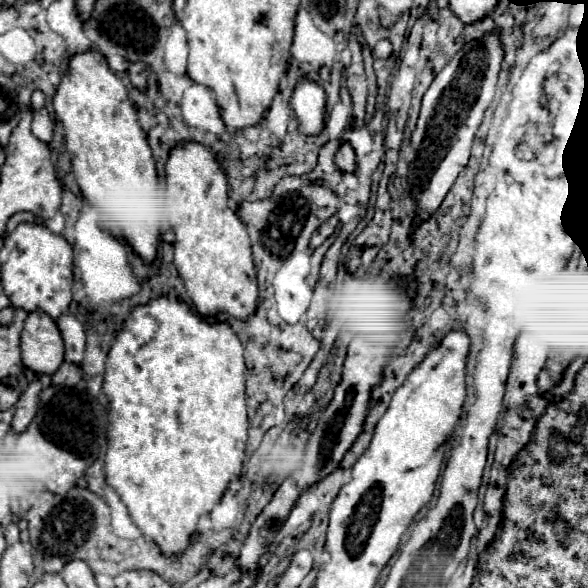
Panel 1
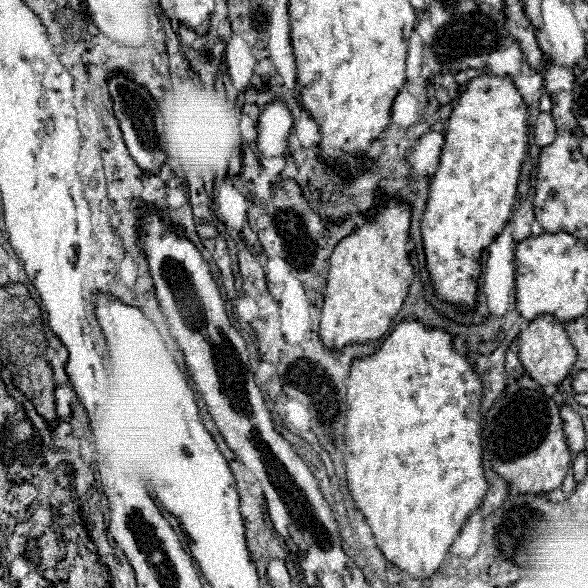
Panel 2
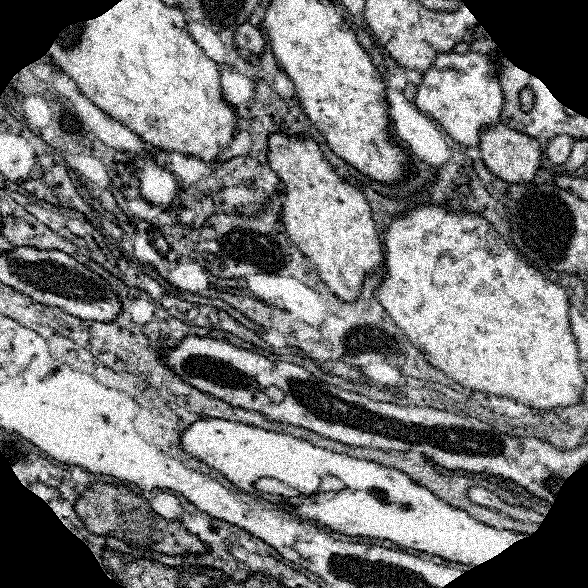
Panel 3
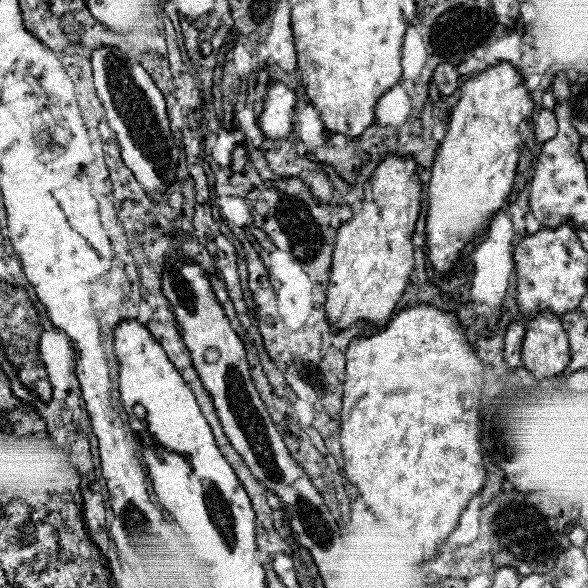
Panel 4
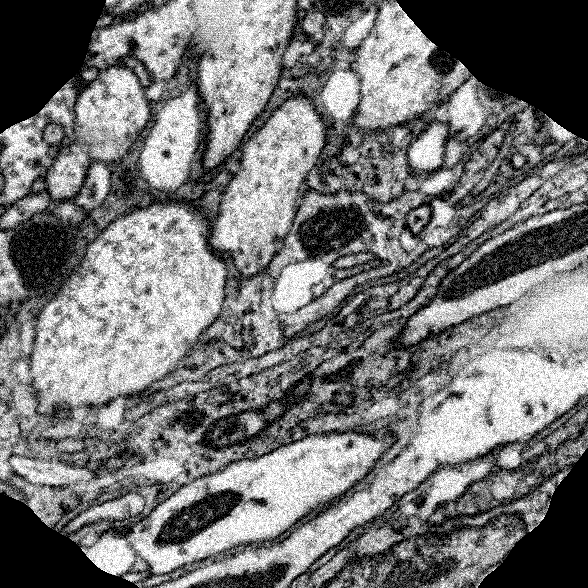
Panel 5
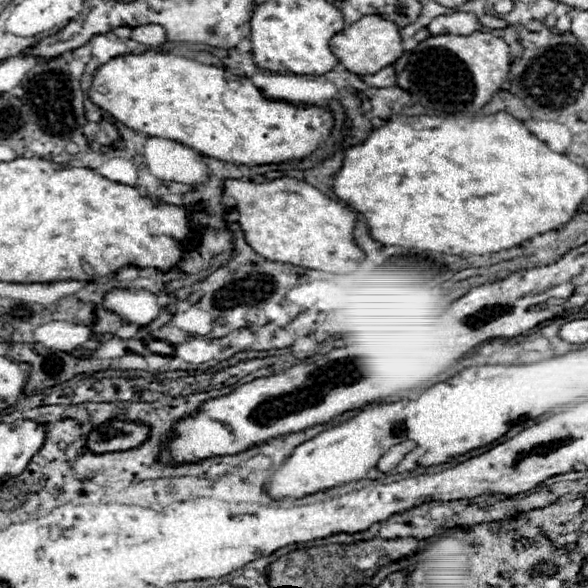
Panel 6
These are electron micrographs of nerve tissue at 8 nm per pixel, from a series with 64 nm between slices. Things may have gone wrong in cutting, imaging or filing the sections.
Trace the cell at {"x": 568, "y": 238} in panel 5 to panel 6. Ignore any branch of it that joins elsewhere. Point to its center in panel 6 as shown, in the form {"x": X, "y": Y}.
{"x": 114, "y": 435}

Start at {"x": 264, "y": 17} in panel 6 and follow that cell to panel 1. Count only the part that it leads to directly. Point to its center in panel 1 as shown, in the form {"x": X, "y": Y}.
{"x": 36, "y": 268}

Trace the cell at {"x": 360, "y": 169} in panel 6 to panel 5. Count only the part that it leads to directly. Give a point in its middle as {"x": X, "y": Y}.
{"x": 146, "y": 286}

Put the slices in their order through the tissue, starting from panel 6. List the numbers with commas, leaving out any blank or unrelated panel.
6, 2, 3, 4, 1, 5

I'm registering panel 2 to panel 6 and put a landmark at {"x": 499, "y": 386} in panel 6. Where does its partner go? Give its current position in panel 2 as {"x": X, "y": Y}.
{"x": 215, "y": 504}

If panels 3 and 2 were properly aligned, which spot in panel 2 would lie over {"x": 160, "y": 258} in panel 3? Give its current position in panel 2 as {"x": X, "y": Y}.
{"x": 226, "y": 173}

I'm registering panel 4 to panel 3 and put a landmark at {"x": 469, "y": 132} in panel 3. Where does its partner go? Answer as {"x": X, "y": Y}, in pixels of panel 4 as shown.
{"x": 532, "y": 305}

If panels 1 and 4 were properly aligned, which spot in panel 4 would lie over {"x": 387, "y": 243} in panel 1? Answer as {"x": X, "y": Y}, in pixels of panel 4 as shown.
{"x": 200, "y": 243}

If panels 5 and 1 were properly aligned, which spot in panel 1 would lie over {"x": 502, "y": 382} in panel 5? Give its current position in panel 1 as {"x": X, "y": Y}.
{"x": 511, "y": 232}

